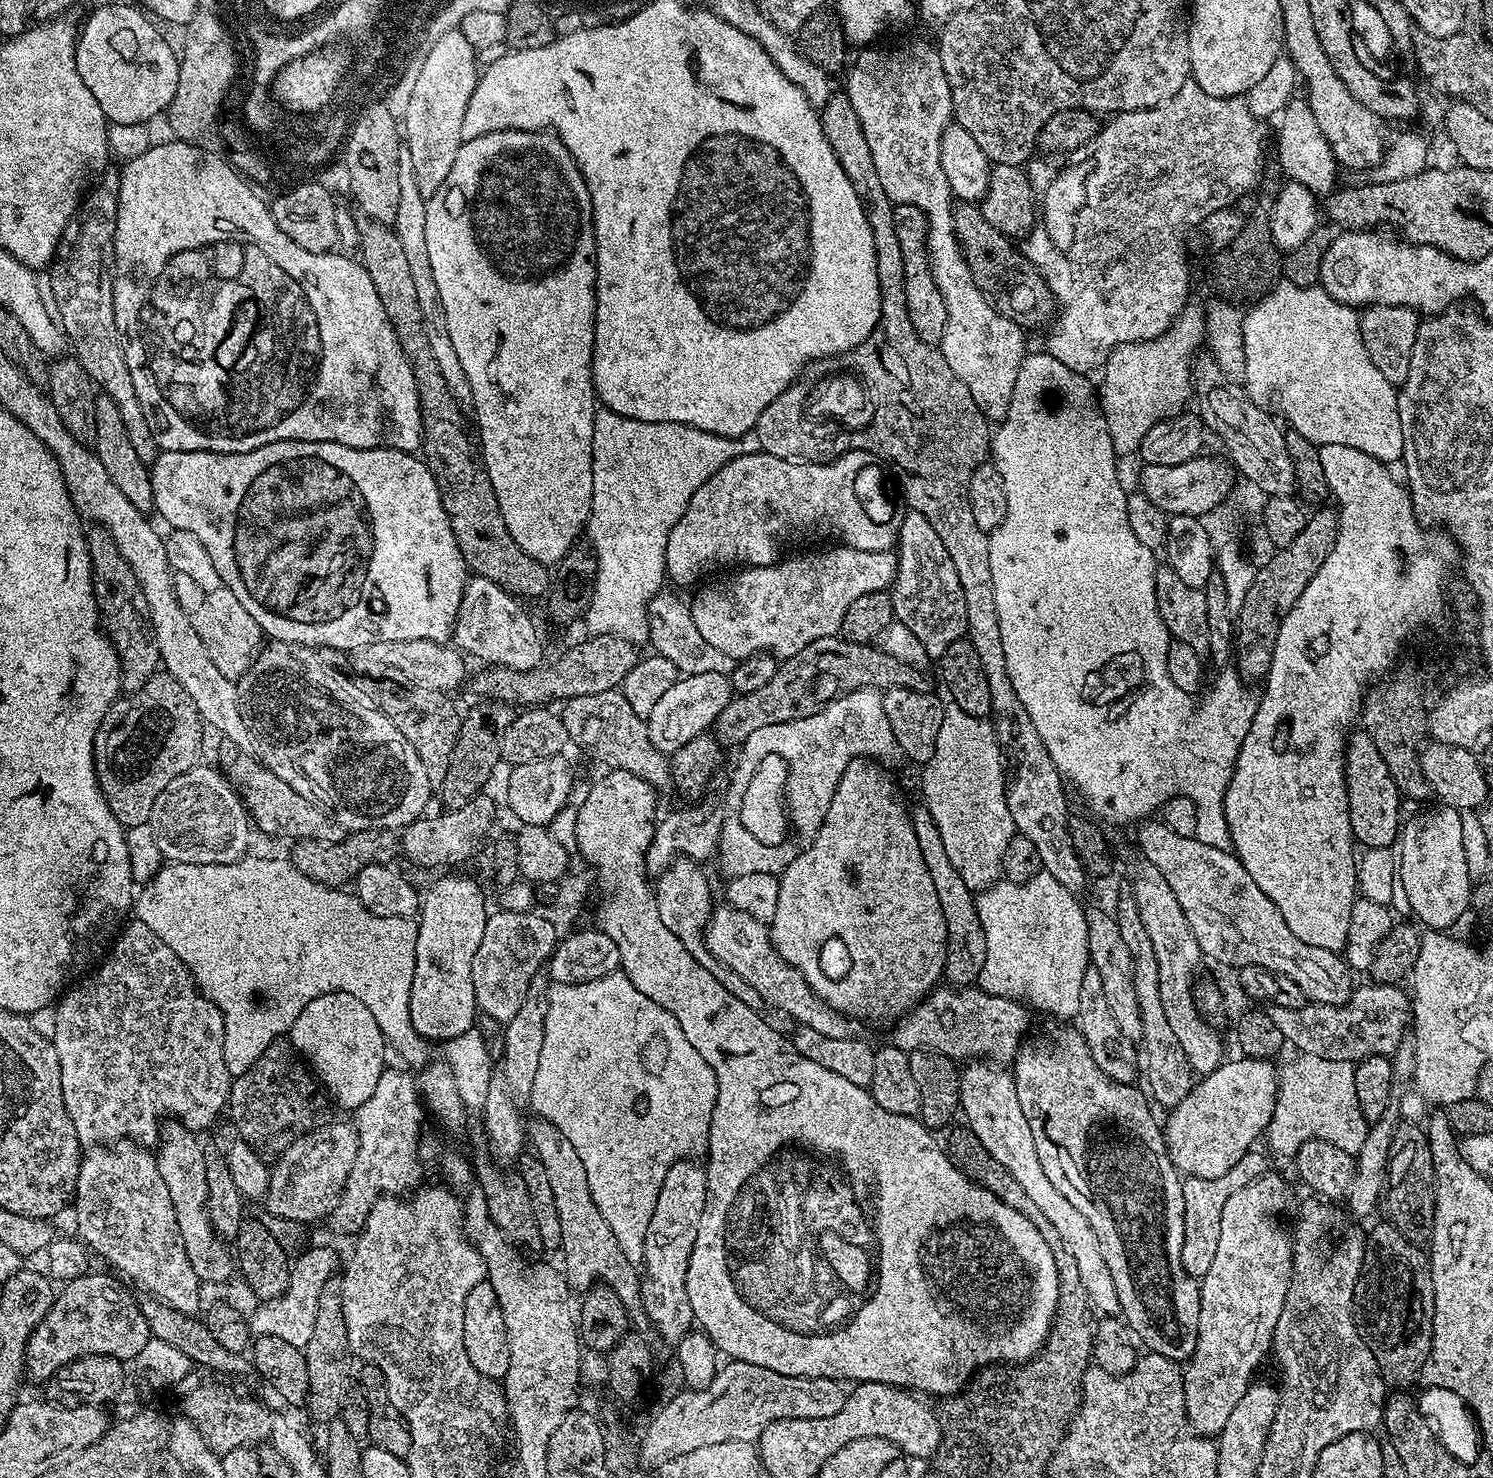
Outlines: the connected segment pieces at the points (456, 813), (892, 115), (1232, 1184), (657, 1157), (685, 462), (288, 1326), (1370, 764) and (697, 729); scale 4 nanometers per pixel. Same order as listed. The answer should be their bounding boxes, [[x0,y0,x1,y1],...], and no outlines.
[[399,794,496,868],[846,40,1026,422],[1182,1150,1269,1278],[530,970,718,1266],[586,410,760,642],[250,1248,342,1349],[1344,730,1402,848],[646,674,734,754]]

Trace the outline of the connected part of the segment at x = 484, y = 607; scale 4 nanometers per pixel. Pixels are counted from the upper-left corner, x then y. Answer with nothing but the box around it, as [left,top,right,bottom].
[451,575,545,672]

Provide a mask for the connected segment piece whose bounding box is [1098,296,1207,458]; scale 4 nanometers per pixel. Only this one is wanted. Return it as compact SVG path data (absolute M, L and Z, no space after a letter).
M1189 297L1183 306L1181 316L1171 326L1153 340L1142 340L1119 344L1108 355L1108 361L1104 363L1102 375L1104 381L1098 384L1098 403L1100 412L1106 418L1106 426L1110 430L1110 442L1114 446L1117 457L1124 458L1131 454L1139 453L1142 438L1150 434L1150 426L1154 426L1163 420L1169 420L1172 416L1178 416L1189 407L1193 399L1192 390L1192 362L1197 355L1196 347L1205 343L1205 318L1207 307L1204 302Z

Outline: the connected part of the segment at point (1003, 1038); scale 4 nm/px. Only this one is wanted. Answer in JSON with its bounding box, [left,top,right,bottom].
[890,986,1029,1062]

